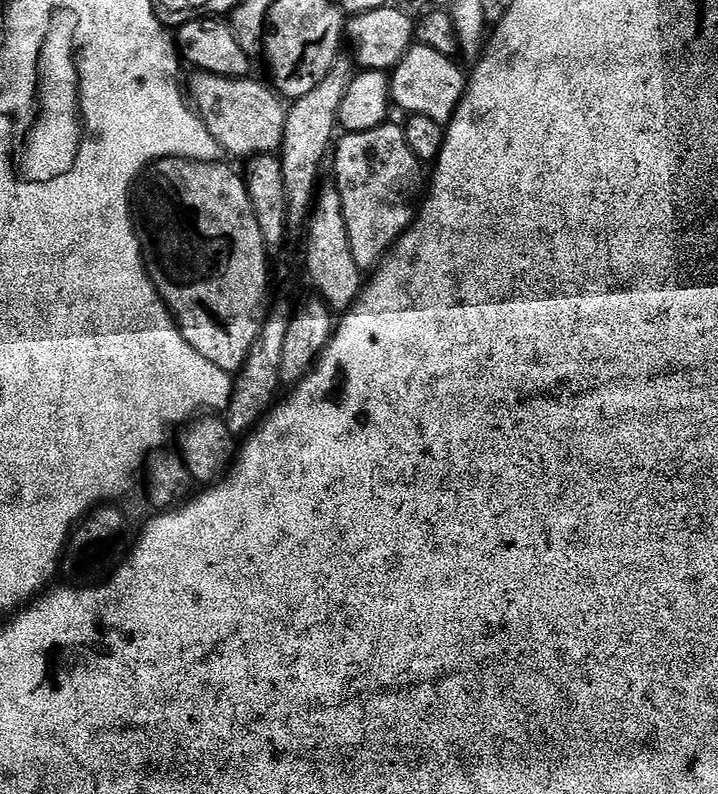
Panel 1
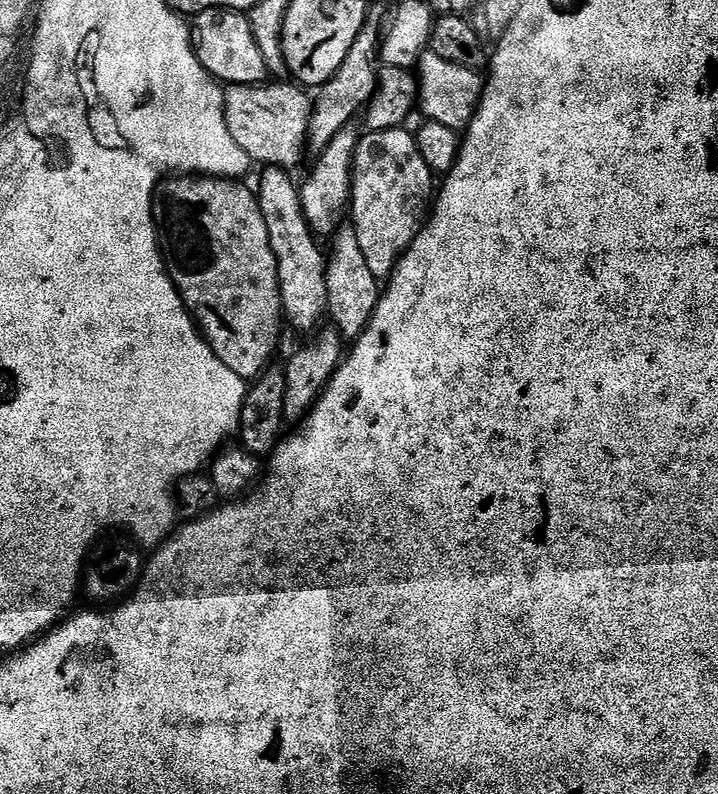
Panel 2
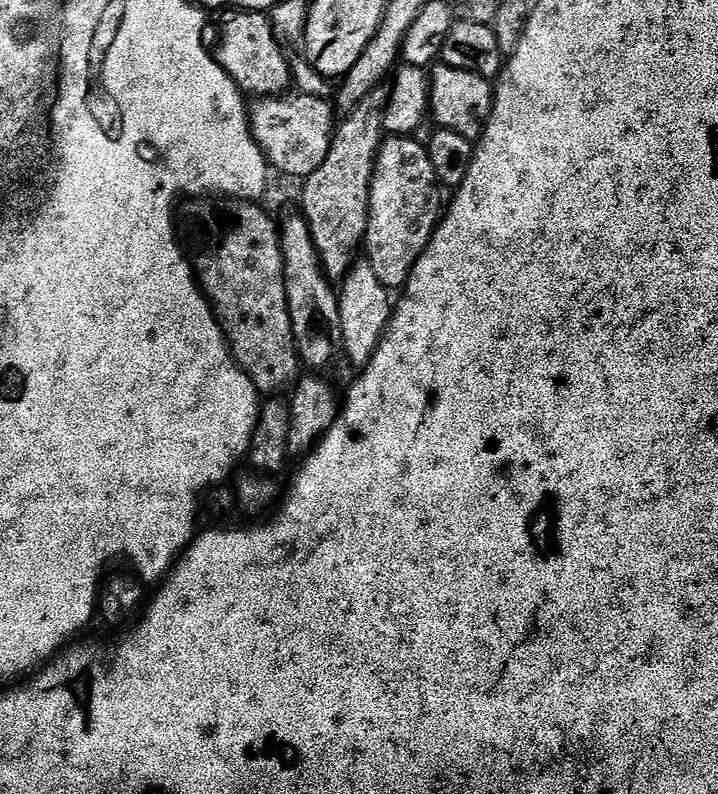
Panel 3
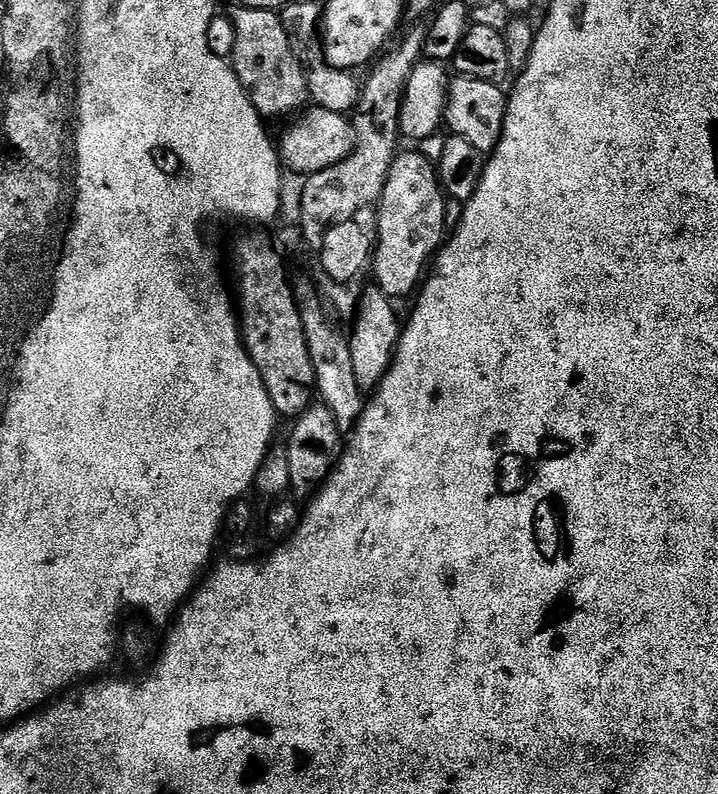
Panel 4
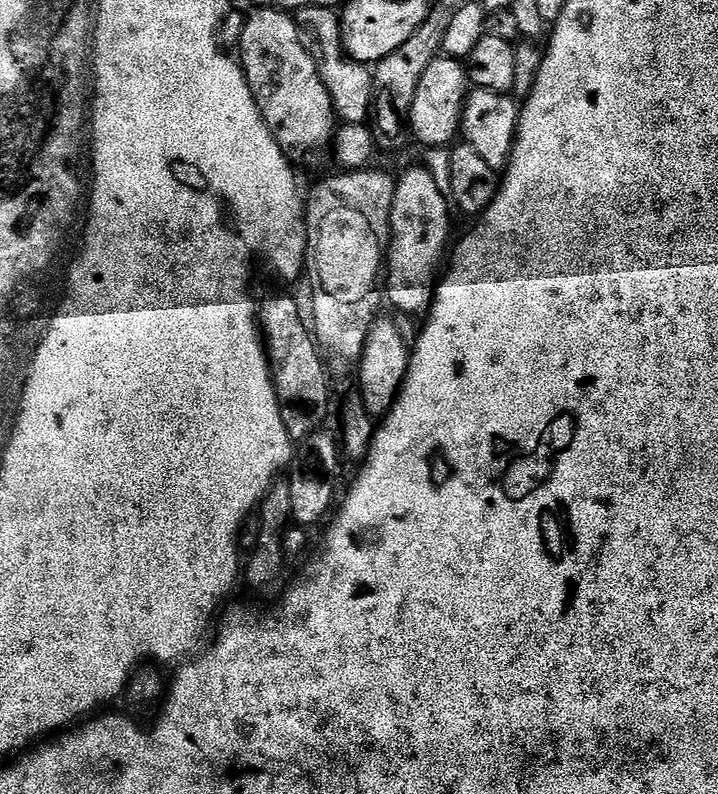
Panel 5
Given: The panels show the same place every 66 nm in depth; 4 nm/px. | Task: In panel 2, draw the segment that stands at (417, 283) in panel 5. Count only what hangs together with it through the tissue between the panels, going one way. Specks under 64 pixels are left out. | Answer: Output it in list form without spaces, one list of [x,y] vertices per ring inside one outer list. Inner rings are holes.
[[[401,126],[381,132],[365,131],[356,143],[356,157],[352,159],[350,224],[358,234],[366,266],[381,282],[391,276],[424,221],[429,219],[434,204],[434,174],[418,150],[415,135],[406,129]]]

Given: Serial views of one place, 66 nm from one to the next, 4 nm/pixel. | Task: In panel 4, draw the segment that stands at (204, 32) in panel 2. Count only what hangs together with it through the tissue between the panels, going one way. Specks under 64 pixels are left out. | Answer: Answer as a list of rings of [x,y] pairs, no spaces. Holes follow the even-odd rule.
[[[237,8],[232,16],[232,28],[236,31],[236,37],[232,40],[230,63],[242,86],[252,97],[252,104],[261,117],[269,121],[276,120],[279,116],[288,116],[291,112],[299,113],[305,107],[303,104],[307,105],[310,100],[308,76],[294,54],[292,39],[288,37],[283,19],[275,11],[266,8]]]

